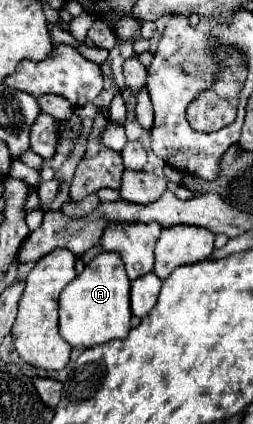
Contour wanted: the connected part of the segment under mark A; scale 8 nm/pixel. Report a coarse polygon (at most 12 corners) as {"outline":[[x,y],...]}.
{"outline":[[114,251],[96,255],[60,293],[72,347],[124,339],[130,279]]}

